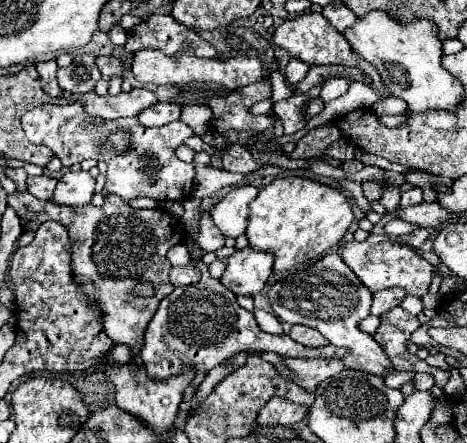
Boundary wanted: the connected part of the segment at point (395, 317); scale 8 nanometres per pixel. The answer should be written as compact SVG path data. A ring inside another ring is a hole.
M395 307L381 317L381 325L373 335L373 339L381 345L381 349L389 357L395 371L429 373L435 379L435 385L443 389L445 383L449 381L449 373L443 369L435 369L425 361L419 361L415 355L407 351L407 341L417 327L419 327L419 321L415 315L407 313L401 307Z

